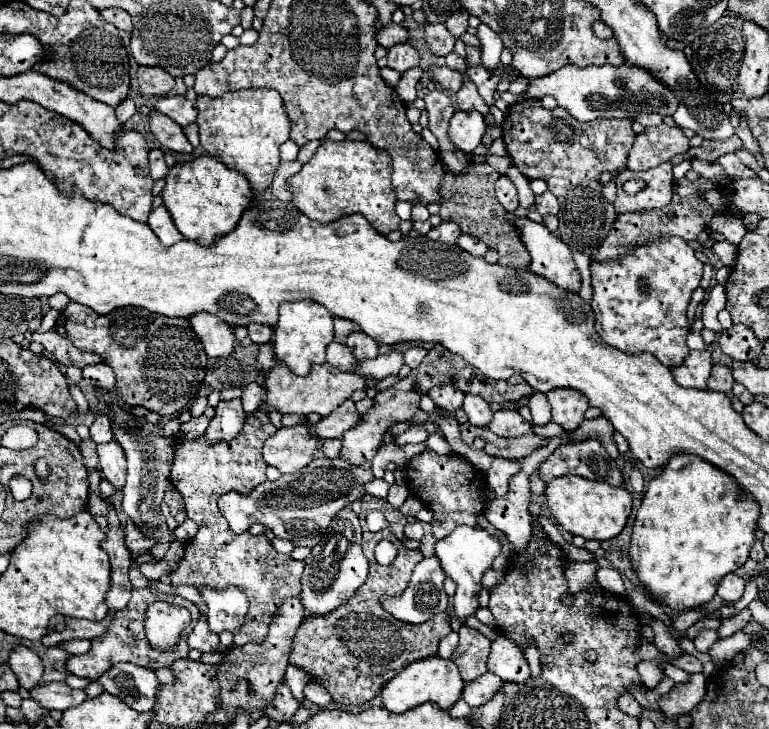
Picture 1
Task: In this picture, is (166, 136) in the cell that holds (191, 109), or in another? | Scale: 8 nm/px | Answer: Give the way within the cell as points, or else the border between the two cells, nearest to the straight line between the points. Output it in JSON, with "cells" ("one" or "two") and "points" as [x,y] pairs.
{"cells":"two","points":[[154,111],[160,112],[161,114],[168,116],[169,118],[171,118],[171,120],[174,120],[177,124],[179,124],[179,126],[183,127]]}

